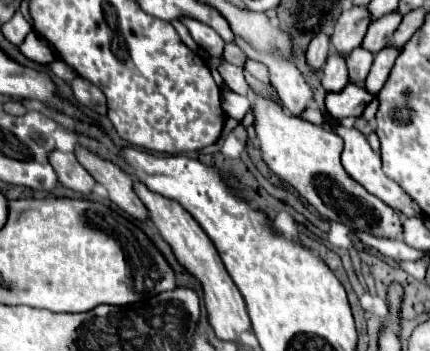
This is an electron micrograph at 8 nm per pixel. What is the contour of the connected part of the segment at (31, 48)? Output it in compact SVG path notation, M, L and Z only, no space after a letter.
M29 32L27 34L27 38L23 40L23 44L19 44L19 52L23 56L27 56L29 60L39 62L39 64L47 64L47 62L55 60L51 44L43 36L39 36L37 32Z

